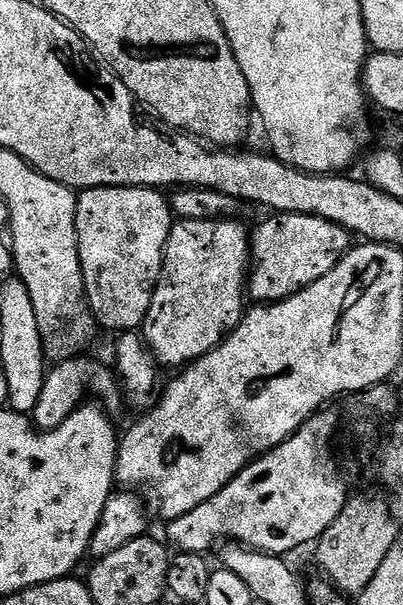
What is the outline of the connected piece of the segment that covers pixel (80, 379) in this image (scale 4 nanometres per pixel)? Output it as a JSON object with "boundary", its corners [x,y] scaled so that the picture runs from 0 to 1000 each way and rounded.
{"boundary":[[[164,593],[136,607],[132,602],[114,615],[109,643],[99,643],[99,663],[89,663],[89,676],[79,683],[84,704],[97,712],[127,712],[146,706],[181,679],[216,664],[213,646],[246,653],[253,658],[251,671],[266,681],[283,683],[308,661],[308,646],[295,621],[275,608],[273,613],[233,593]]]}

